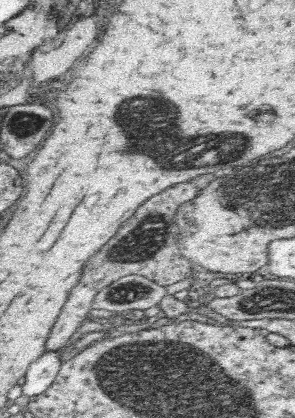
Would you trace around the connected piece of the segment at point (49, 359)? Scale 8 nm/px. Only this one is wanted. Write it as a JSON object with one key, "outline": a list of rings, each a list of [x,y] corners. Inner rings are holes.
{"outline":[[[62,348],[47,350],[45,355],[41,355],[39,359],[35,360],[35,363],[31,363],[31,367],[25,375],[22,395],[31,398],[39,395],[54,383],[62,363],[61,352]],[[29,377],[33,377],[33,381]]]}

